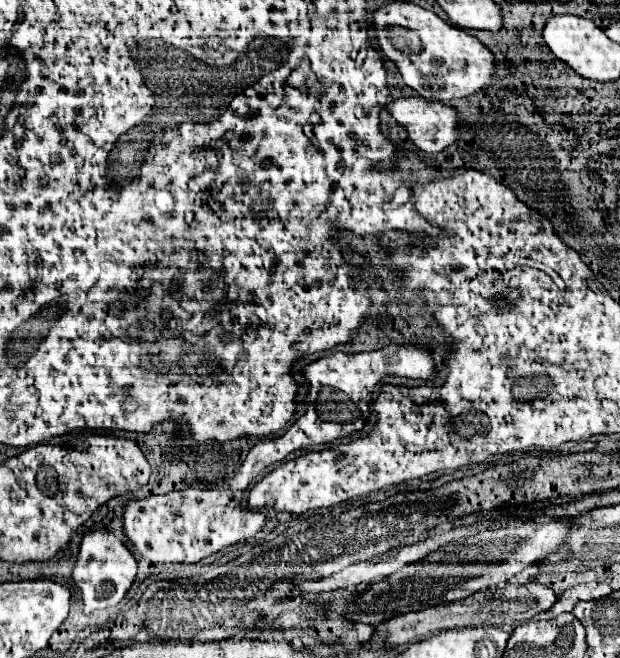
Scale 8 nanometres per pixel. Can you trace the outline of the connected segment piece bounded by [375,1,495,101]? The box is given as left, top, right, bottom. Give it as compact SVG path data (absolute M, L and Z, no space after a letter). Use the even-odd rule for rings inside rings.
M407 1L387 3L375 13L375 25L383 53L399 67L405 85L417 91L427 101L449 101L457 97L469 97L493 83L495 55L477 37L445 23L433 11L427 11ZM387 27L405 27L417 31L423 45L421 53L401 53L399 49L395 49L391 41L381 35Z

